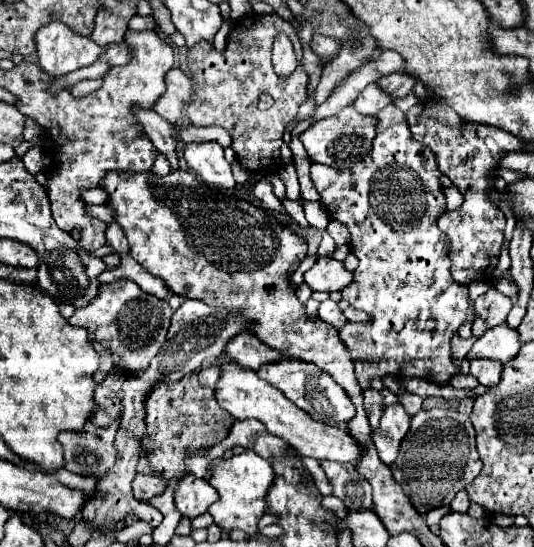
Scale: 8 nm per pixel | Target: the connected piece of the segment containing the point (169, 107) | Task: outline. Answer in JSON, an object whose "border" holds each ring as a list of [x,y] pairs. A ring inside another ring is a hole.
{"border":[[[172,68],[166,74],[166,94],[156,102],[154,112],[158,112],[168,122],[180,122],[182,108],[192,98],[192,80],[178,68]]]}

